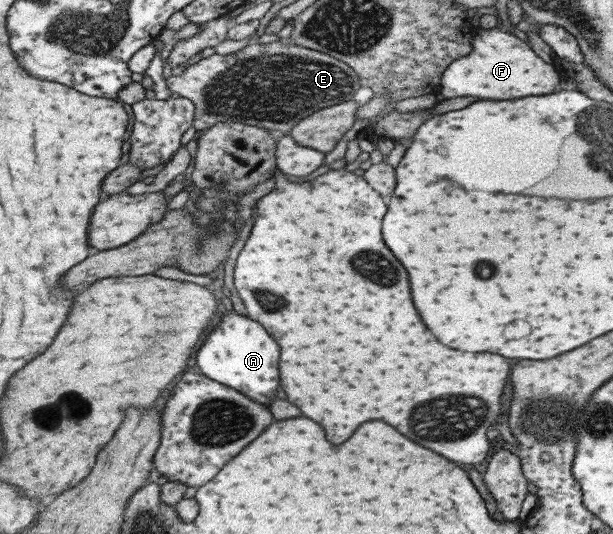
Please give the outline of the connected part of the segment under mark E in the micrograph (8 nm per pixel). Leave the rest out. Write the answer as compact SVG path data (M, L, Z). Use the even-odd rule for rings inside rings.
M279 41L271 43L249 43L232 54L212 54L207 58L200 58L179 74L170 75L165 85L171 93L185 98L193 103L192 126L196 131L202 131L215 123L241 123L247 126L265 128L271 132L287 134L290 128L307 116L333 104L353 100L359 86L358 76L340 60L325 53L309 50L297 45L287 45Z

